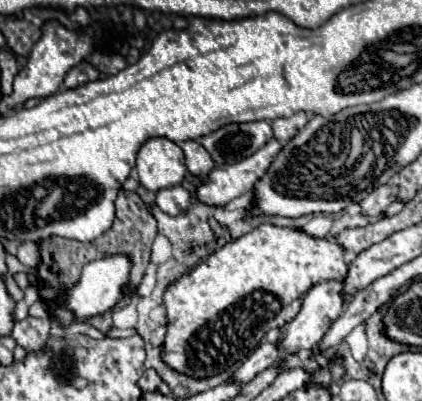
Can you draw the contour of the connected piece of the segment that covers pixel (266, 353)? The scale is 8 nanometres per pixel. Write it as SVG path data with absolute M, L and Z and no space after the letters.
M263 341L253 353L251 357L237 369L237 373L233 375L233 381L239 383L249 383L257 373L265 371L267 367L275 365L283 353L279 353L279 349L275 349L277 341Z

